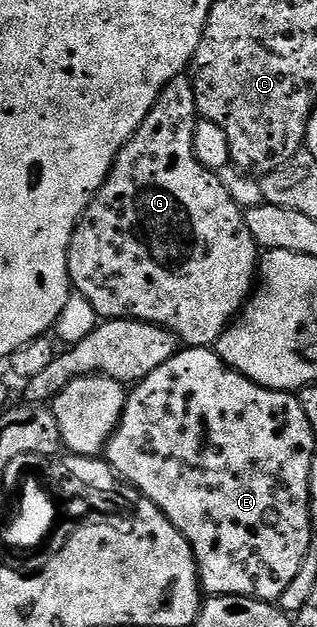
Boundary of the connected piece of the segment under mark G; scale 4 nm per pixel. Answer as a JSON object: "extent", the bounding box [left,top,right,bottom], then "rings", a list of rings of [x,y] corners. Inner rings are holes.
{"extent":[67,76,261,348],"rings":[[[180,76],[169,80],[169,84],[161,92],[157,104],[149,112],[149,116],[145,116],[141,128],[137,128],[135,135],[121,148],[105,184],[92,197],[90,204],[87,205],[87,211],[76,224],[67,253],[67,271],[71,277],[72,287],[89,300],[89,304],[93,306],[100,319],[132,318],[138,322],[151,322],[154,326],[165,327],[168,332],[179,339],[184,347],[206,346],[211,348],[226,332],[227,327],[243,309],[247,299],[251,297],[253,283],[257,278],[261,251],[256,246],[253,236],[249,236],[243,207],[238,206],[231,199],[229,192],[218,179],[216,171],[200,164],[193,152],[193,132],[198,118],[199,109],[190,77]]]}

